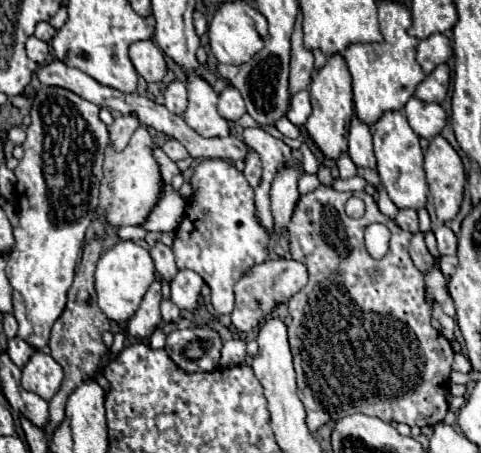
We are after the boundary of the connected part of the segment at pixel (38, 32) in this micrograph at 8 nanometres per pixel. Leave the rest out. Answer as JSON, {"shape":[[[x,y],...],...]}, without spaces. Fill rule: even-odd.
{"shape":[[[39,22],[39,26],[35,28],[35,36],[39,38],[39,40],[43,40],[43,42],[51,42],[53,40],[53,36],[55,36],[55,28],[49,24],[49,22]]]}

